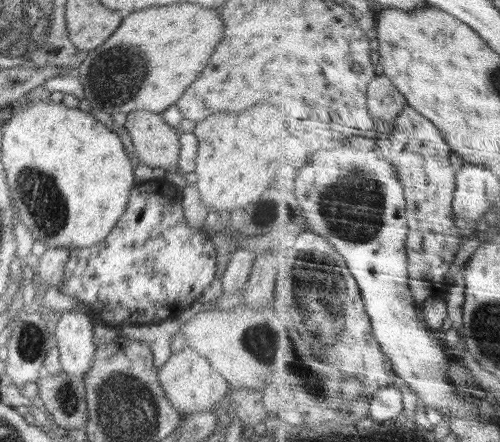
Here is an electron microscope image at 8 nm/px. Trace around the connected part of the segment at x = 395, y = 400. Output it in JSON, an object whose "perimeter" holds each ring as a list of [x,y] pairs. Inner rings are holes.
{"perimeter":[[[398,382],[379,390],[370,405],[375,421],[389,421],[405,413],[403,385]]]}

